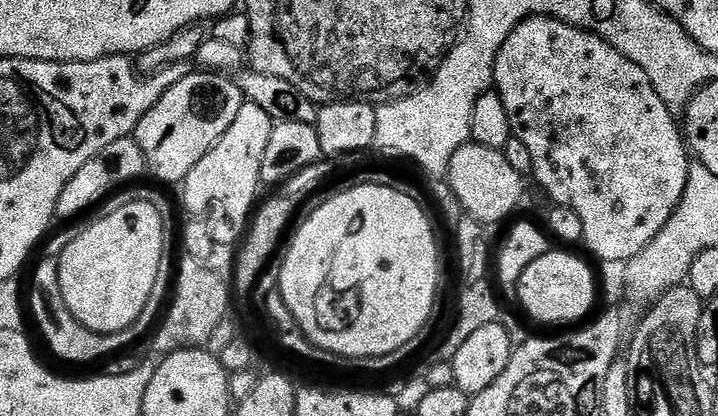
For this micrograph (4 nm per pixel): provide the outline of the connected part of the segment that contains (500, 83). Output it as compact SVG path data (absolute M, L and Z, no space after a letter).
M530 16L513 30L510 38L506 38L506 42L502 42L502 46L497 50L492 82L494 91L502 98L502 106L506 106L506 115L510 118L513 133L525 144L526 150L530 150L534 180L544 187L544 192L552 199L553 205L566 206L574 210L578 218L582 218L583 247L588 247L600 260L621 260L621 262L633 260L638 253L646 250L646 246L654 242L662 226L670 222L686 190L690 163L690 149L681 125L677 117L676 120L672 117L675 116L673 109L668 108L666 102L662 102L662 98L658 98L658 90L654 90L650 78L646 78L646 70L642 70L642 66L634 66L630 58L618 54L614 46L610 46L601 36L595 36L593 32L585 32L583 28L576 28L572 24L564 24L553 16Z

